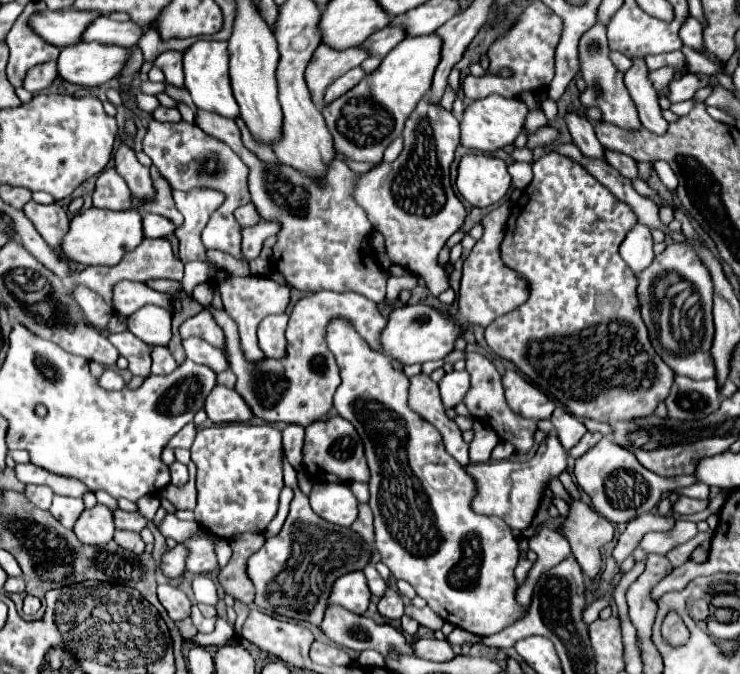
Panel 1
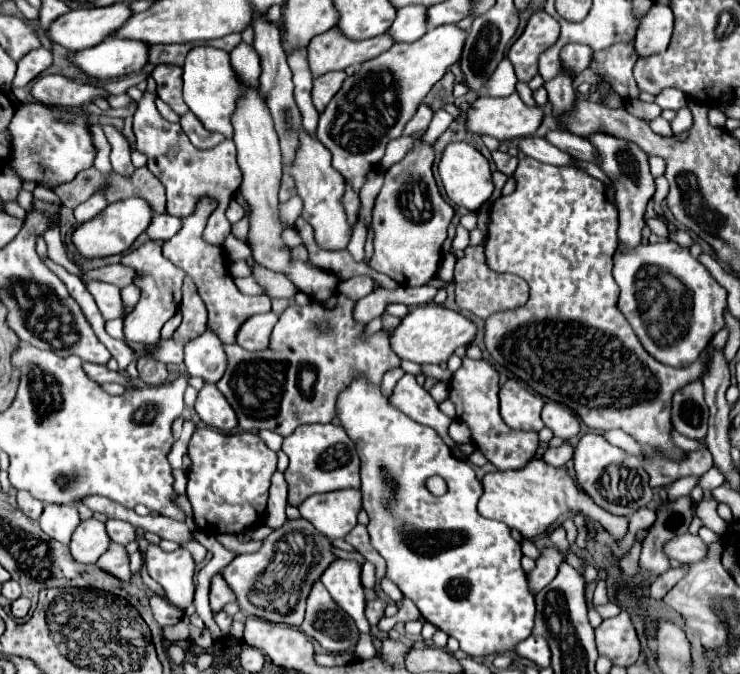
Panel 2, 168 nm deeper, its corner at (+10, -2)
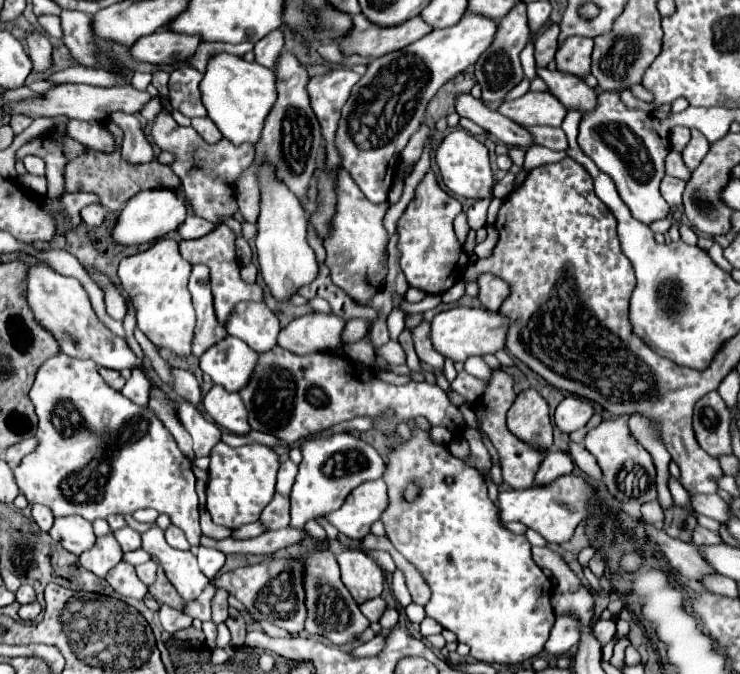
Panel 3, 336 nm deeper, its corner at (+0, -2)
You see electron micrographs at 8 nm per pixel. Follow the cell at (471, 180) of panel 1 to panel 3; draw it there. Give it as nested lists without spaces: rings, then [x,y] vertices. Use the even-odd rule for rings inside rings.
[[[452,130],[436,150],[436,162],[442,174],[442,180],[448,190],[452,190],[458,196],[464,198],[492,198],[492,188],[494,188],[494,174],[490,168],[490,158],[488,158],[488,148],[478,142],[472,134],[466,130]]]

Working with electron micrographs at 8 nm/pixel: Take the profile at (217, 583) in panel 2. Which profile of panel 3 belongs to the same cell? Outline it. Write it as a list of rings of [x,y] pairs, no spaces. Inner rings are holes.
[[[218,590],[214,600],[212,600],[212,622],[220,624],[228,618],[228,592],[226,590]]]

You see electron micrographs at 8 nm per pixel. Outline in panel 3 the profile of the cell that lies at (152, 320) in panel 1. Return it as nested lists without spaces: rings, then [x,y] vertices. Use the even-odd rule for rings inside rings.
[[[160,238],[148,250],[122,258],[118,268],[122,288],[136,306],[138,328],[158,348],[168,348],[178,354],[190,354],[196,324],[192,296],[188,292],[190,272],[192,264],[180,256],[178,242],[172,238]]]

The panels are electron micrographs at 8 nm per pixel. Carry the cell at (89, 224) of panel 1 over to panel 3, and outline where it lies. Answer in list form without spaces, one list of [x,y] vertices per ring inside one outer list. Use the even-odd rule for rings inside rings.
[[[148,190],[138,192],[134,198],[128,200],[124,210],[120,212],[114,228],[112,228],[112,240],[120,246],[140,246],[154,242],[156,238],[166,236],[168,232],[176,230],[186,218],[186,202],[180,192],[174,190]]]

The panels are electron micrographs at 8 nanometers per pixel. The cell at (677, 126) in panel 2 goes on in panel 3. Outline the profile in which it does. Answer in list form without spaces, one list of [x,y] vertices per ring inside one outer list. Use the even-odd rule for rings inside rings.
[[[682,126],[672,128],[672,132],[670,132],[670,142],[672,142],[672,148],[674,148],[676,152],[682,152],[684,146],[688,144],[688,140],[690,140],[690,130],[688,130],[688,128],[682,128]]]

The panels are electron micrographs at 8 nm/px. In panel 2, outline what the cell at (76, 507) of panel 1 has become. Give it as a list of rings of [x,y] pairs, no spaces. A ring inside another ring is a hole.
[[[48,504],[40,516],[40,528],[44,534],[50,538],[68,544],[76,526],[80,524],[78,510],[76,506],[58,506],[58,504]]]

